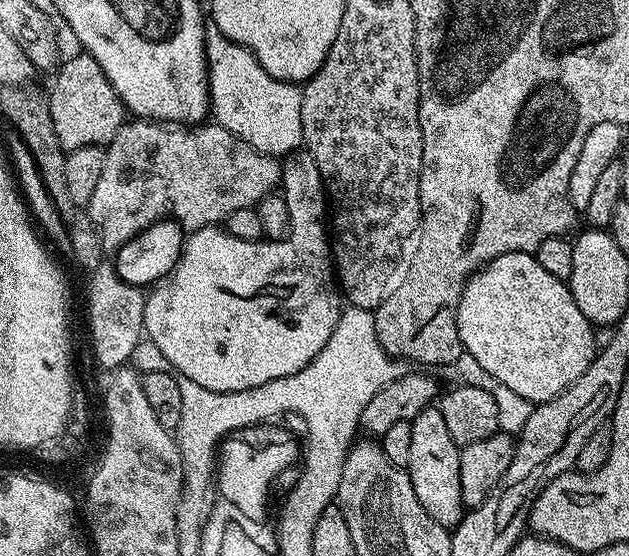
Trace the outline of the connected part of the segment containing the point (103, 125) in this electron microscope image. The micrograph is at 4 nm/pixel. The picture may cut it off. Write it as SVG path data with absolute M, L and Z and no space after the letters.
M84 50L78 53L78 56L71 57L66 64L64 61L56 69L57 81L54 82L53 89L48 89L47 92L51 122L55 122L55 134L59 134L59 146L63 146L66 153L79 150L80 147L108 146L111 138L115 138L115 134L127 120L125 103L121 101L119 94L115 94L111 82L107 82L107 74L103 74L99 62L95 62L95 58L91 58Z

